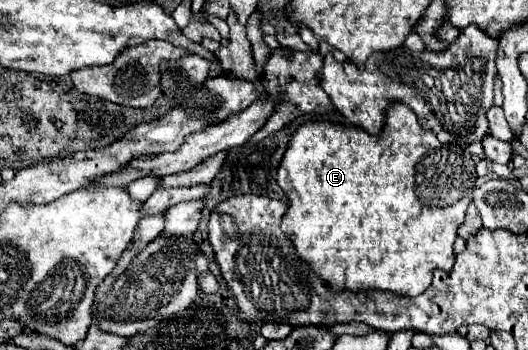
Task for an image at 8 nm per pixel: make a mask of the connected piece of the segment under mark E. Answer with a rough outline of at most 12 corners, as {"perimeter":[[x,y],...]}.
{"perimeter":[[401,101],[303,123],[281,231],[341,291],[451,271],[477,181]]}

